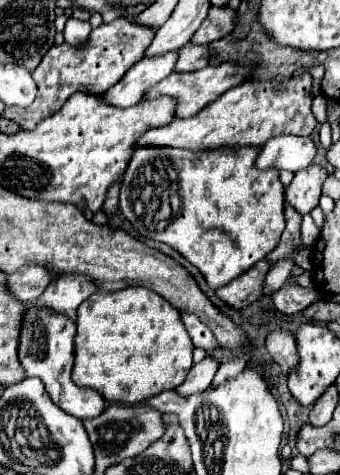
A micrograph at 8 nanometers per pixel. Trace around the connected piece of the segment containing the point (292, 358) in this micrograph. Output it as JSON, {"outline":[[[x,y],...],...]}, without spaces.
{"outline":[[[286,330],[270,332],[270,336],[266,338],[266,348],[272,354],[274,362],[280,366],[284,376],[288,376],[294,368],[298,368],[298,364],[300,364],[298,350],[296,350],[296,342],[290,336],[290,332],[286,332]]]}

